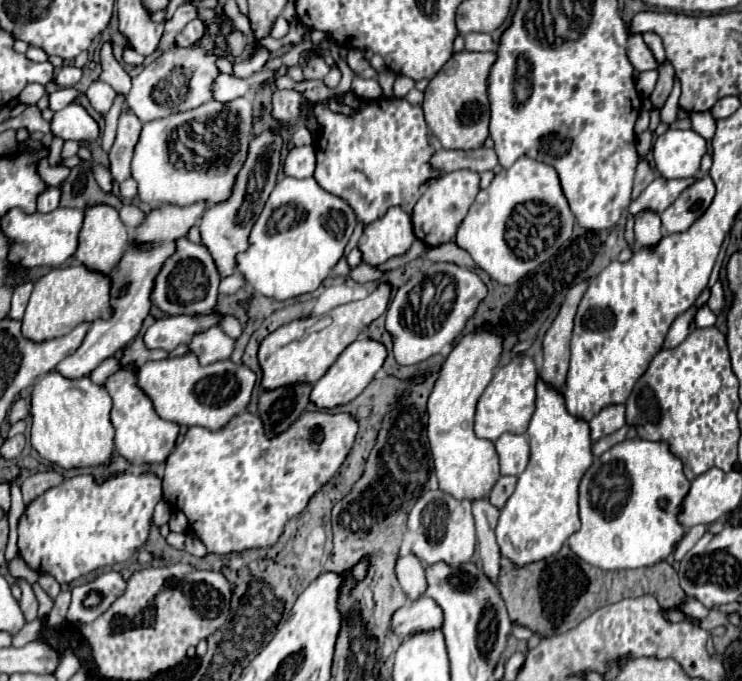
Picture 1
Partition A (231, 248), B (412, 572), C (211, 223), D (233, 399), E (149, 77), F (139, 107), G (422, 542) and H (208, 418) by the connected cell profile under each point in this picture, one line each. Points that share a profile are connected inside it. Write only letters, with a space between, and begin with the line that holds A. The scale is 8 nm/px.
A C
B
D H
E F
G

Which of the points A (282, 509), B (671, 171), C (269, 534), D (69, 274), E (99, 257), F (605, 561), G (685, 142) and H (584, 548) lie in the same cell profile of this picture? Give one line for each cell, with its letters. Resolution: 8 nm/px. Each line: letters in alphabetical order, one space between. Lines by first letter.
A C
B G
D
E
F H

